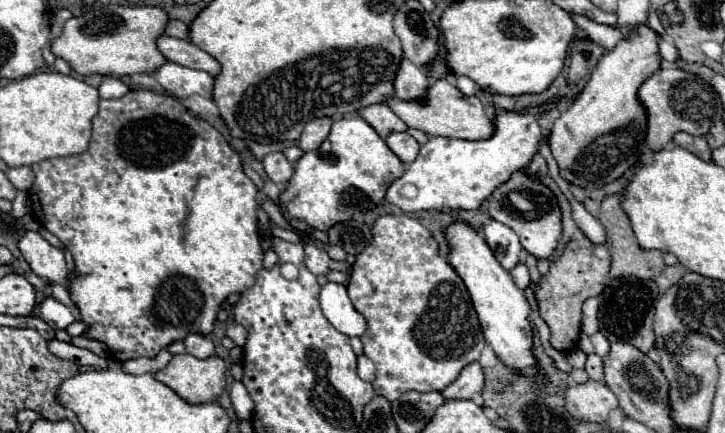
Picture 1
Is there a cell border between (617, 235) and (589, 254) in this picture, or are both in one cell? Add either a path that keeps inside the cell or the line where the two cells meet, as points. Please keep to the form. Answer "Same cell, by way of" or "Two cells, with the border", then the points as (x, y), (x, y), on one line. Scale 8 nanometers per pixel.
Two cells, with the border (605, 242), (606, 245), (608, 245), (608, 249), (611, 255), (611, 269), (609, 274), (610, 278)

